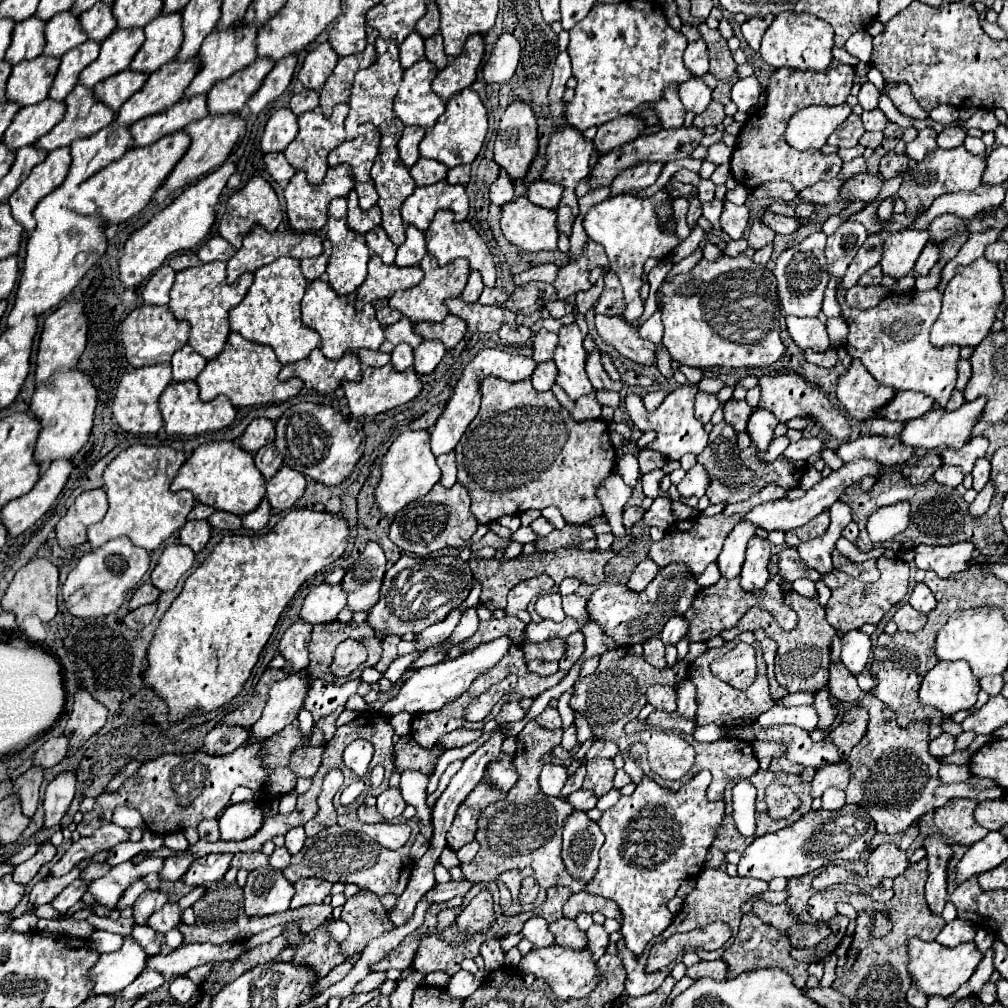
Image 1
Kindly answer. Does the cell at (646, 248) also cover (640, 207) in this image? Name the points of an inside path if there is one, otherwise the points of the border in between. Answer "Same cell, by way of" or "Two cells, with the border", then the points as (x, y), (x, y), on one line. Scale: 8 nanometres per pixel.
Same cell, by way of (632, 228)

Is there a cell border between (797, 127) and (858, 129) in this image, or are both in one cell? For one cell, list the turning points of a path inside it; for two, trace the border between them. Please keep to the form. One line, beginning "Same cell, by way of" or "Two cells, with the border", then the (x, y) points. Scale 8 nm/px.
Two cells, with the border (827, 143), (830, 134), (840, 124), (843, 124), (844, 120), (852, 113)

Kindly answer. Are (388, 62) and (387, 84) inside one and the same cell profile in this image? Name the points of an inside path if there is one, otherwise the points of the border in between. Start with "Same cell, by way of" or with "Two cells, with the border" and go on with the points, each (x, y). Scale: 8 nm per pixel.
Same cell, by way of (387, 81)

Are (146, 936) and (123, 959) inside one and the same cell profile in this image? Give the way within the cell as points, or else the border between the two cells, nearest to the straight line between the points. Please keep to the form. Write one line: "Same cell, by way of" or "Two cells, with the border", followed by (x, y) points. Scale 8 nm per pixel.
Two cells, with the border (130, 935), (133, 939), (136, 939), (142, 945), (142, 948), (148, 953), (149, 957)

